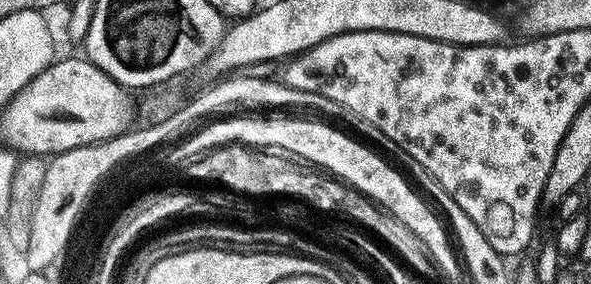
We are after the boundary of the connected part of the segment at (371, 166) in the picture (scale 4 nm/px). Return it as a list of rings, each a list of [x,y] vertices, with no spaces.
[[[294,114],[246,115],[250,116],[230,116],[226,124],[222,120],[216,121],[215,124],[207,123],[205,127],[198,130],[203,132],[193,133],[192,141],[194,140],[196,147],[203,147],[202,149],[206,150],[239,144],[253,146],[259,150],[281,150],[307,164],[317,164],[319,168],[323,164],[330,164],[331,174],[349,184],[357,192],[363,192],[375,204],[380,200],[386,200],[386,204],[390,204],[390,200],[394,200],[394,196],[402,192],[402,182],[406,176],[393,163],[390,165],[384,157],[377,156],[377,151],[373,147],[370,147],[367,152],[362,152],[361,139],[353,140],[352,137],[345,136],[340,129],[329,128],[318,120],[297,120],[294,117],[297,115]]]

